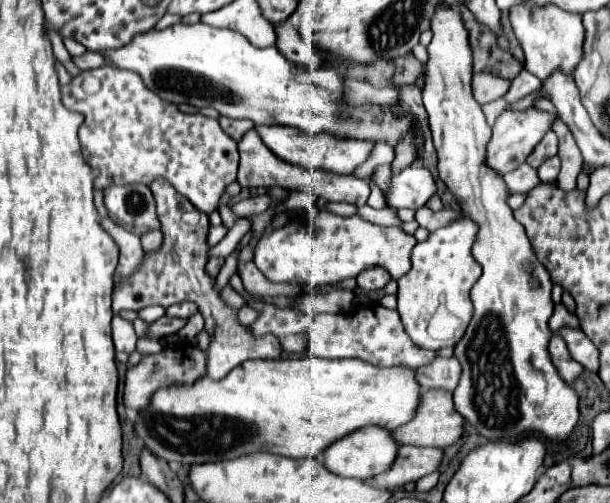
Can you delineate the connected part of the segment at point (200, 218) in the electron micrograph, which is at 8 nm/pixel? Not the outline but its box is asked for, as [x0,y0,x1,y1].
[113,179,283,379]

